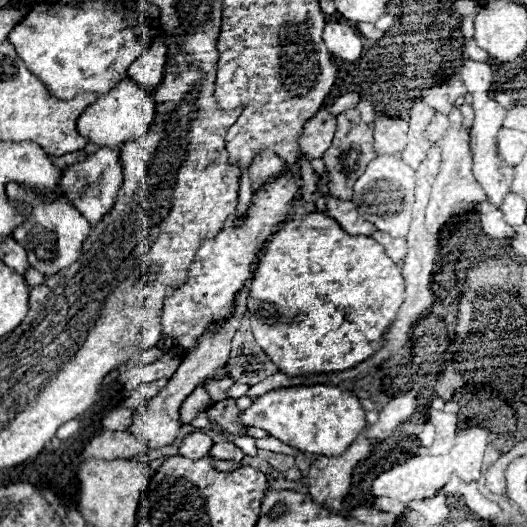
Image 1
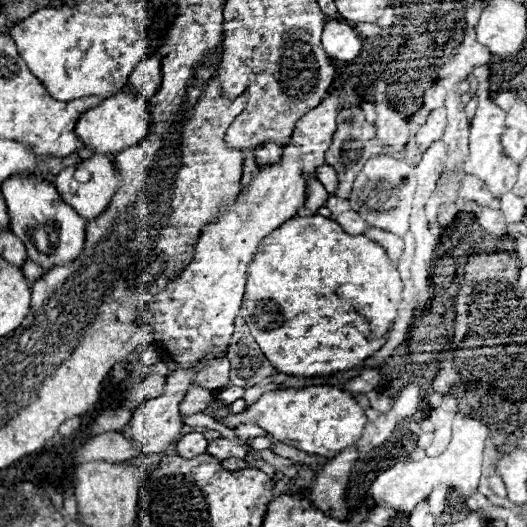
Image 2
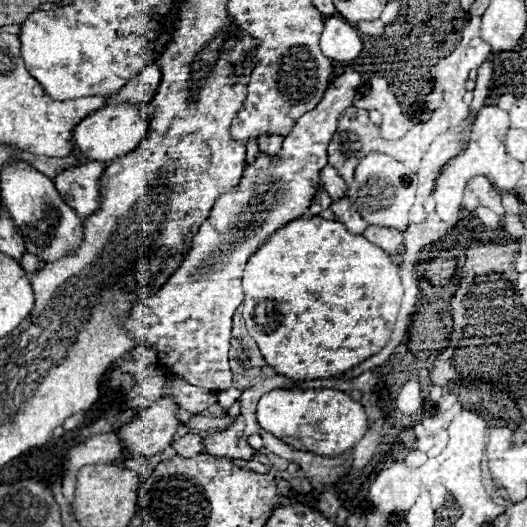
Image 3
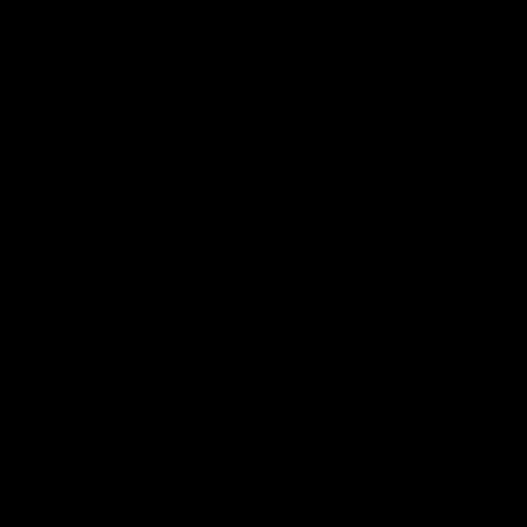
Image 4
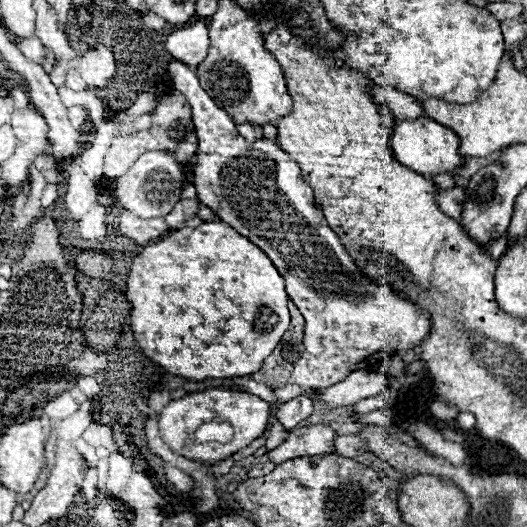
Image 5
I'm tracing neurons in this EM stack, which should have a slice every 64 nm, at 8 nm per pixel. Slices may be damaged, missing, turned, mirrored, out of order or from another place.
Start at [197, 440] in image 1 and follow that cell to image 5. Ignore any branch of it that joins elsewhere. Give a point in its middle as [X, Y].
[350, 447]

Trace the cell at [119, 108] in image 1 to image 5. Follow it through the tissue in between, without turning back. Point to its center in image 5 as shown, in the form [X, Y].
[431, 149]

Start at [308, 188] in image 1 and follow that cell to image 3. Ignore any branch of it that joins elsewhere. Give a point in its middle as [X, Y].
[323, 202]

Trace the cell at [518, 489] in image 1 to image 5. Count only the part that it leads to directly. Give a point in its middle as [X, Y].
[16, 458]

